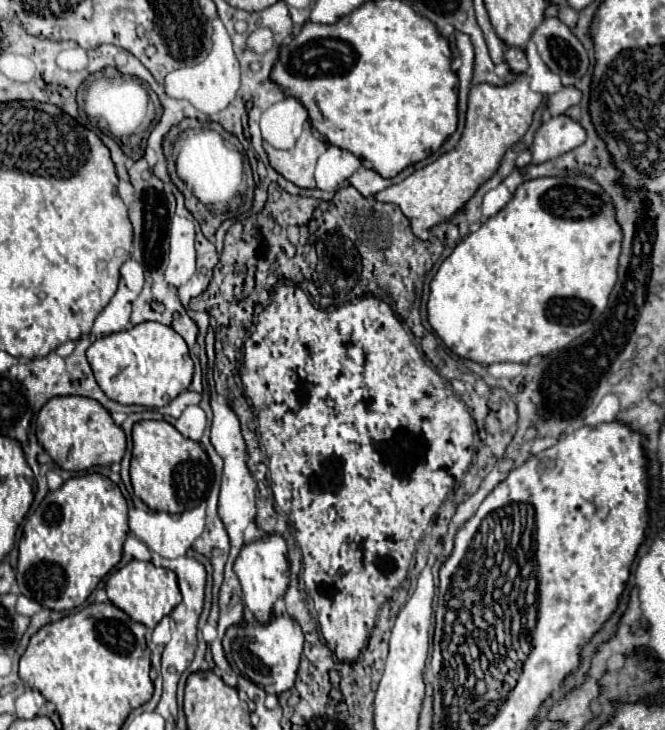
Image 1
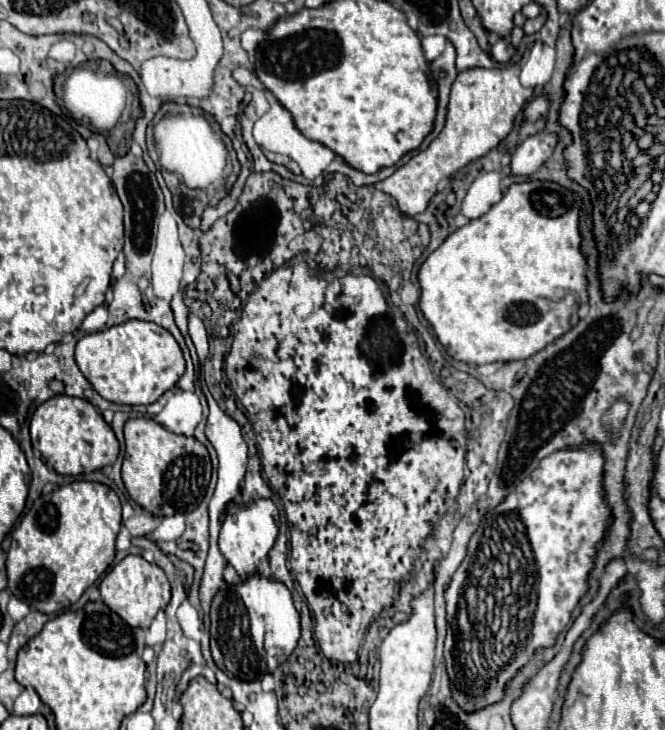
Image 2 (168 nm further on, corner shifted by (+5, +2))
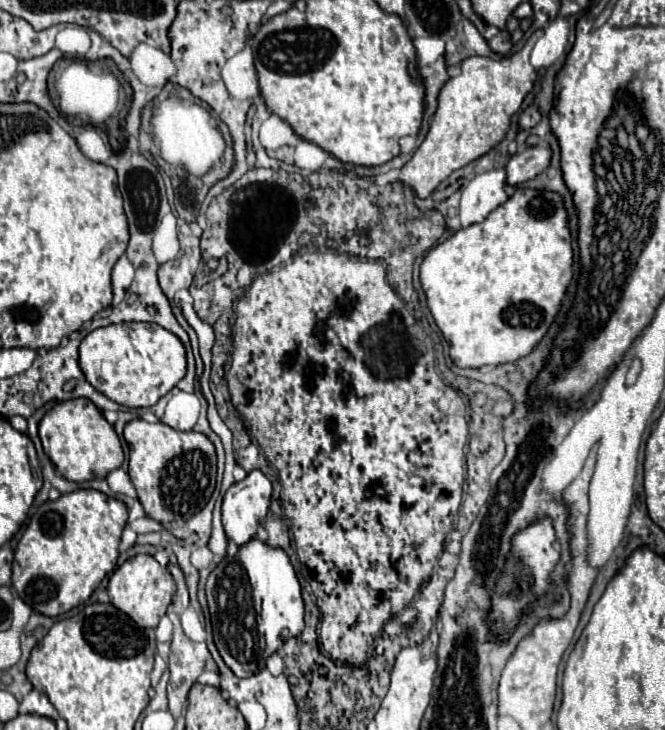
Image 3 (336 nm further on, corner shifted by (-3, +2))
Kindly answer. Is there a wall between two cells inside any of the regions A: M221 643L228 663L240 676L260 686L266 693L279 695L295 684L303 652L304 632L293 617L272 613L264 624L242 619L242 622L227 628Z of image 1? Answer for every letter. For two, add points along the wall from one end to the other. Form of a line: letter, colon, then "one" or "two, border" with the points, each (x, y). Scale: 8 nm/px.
A: one

